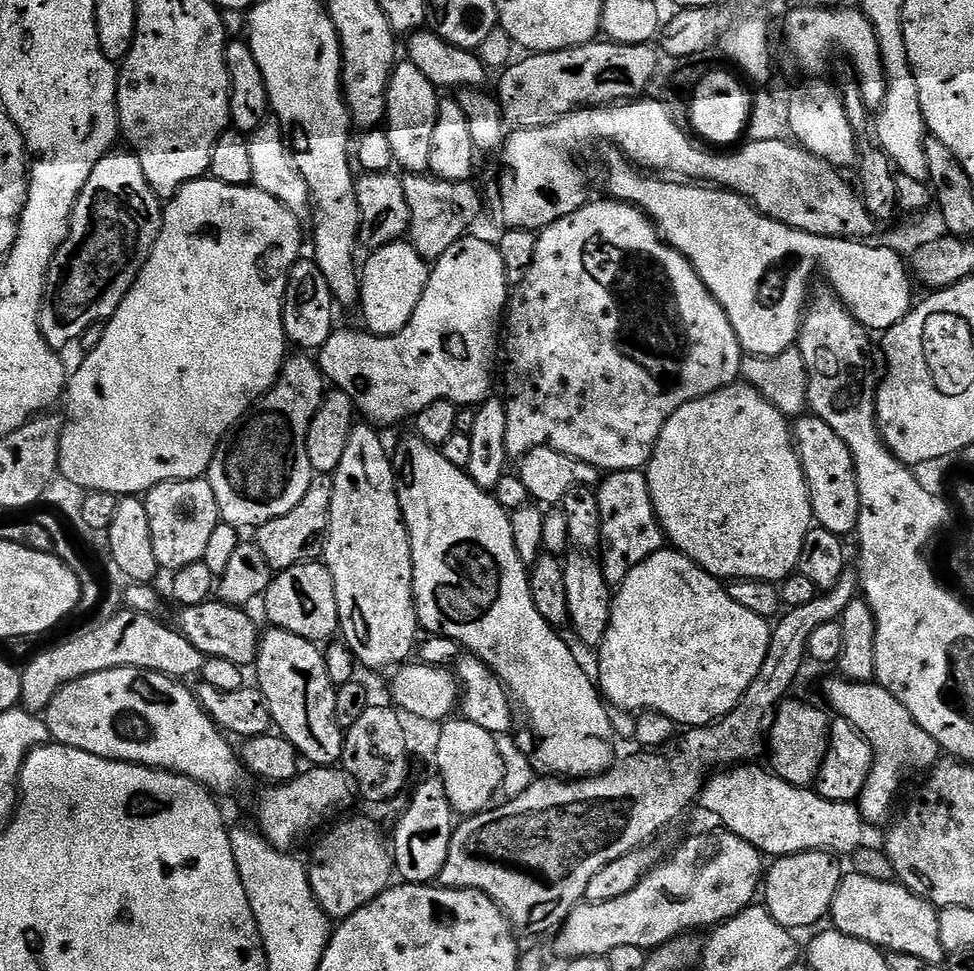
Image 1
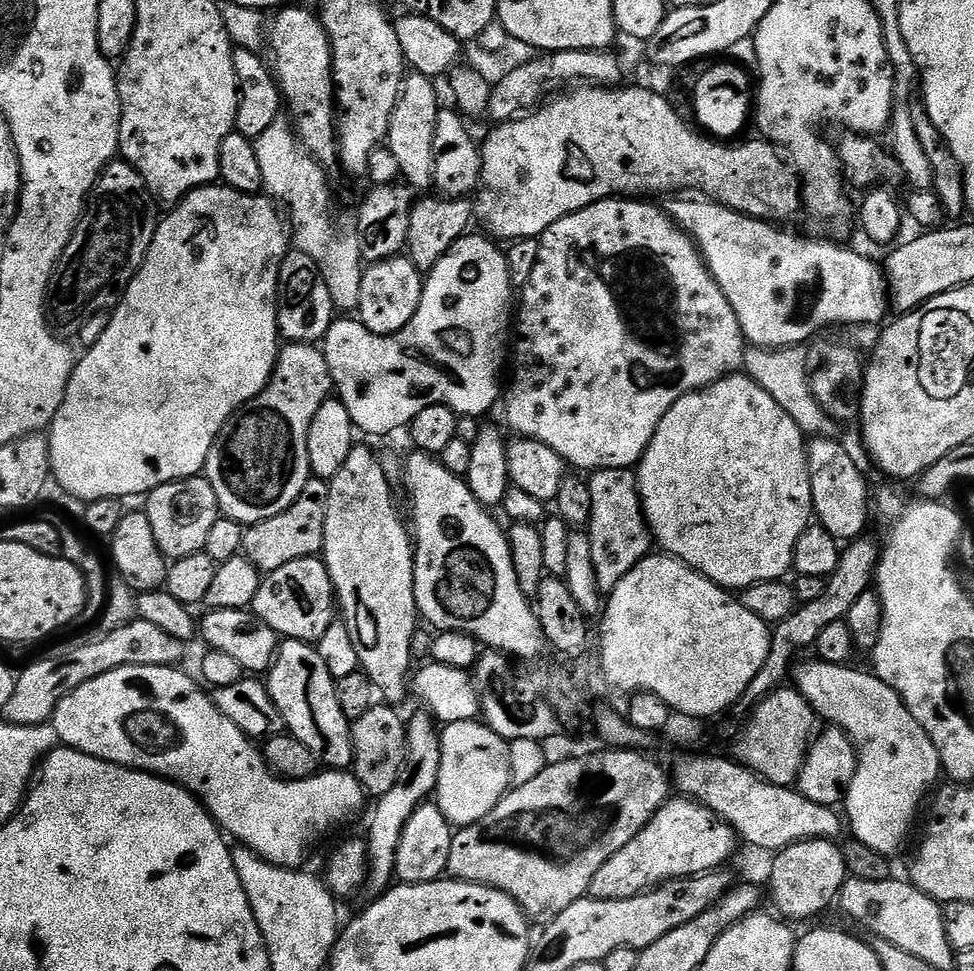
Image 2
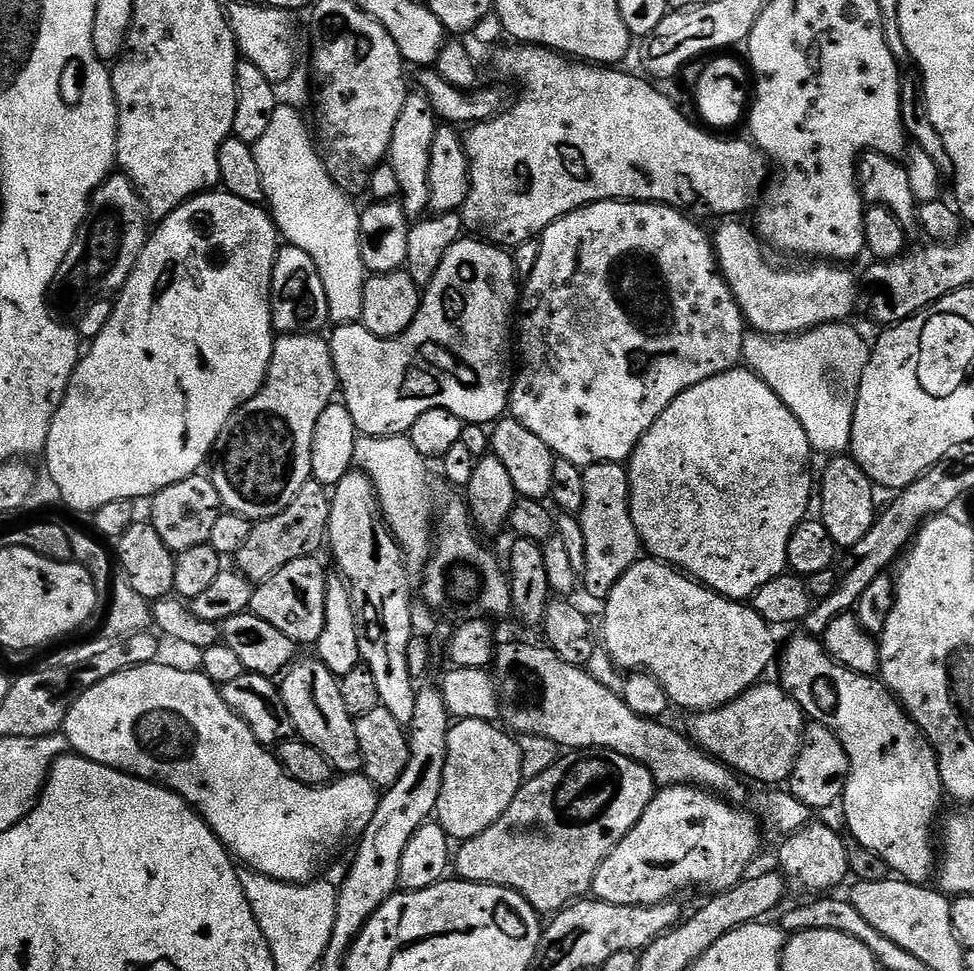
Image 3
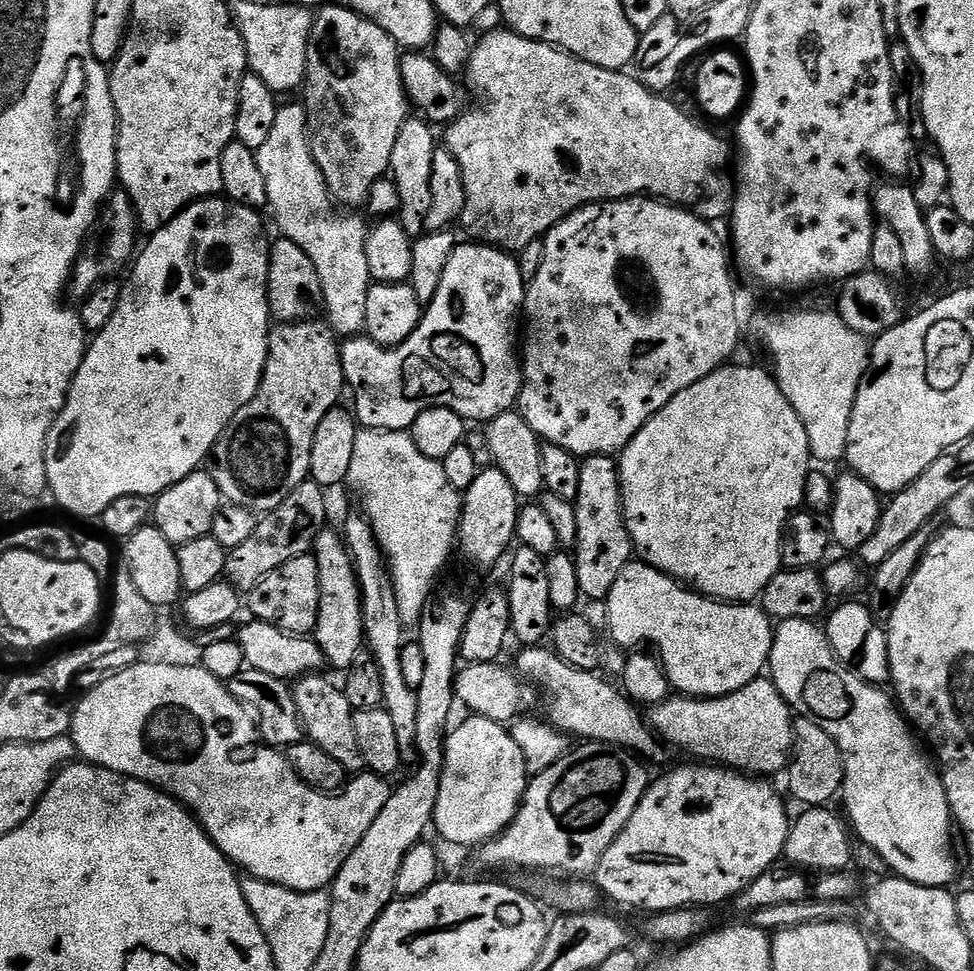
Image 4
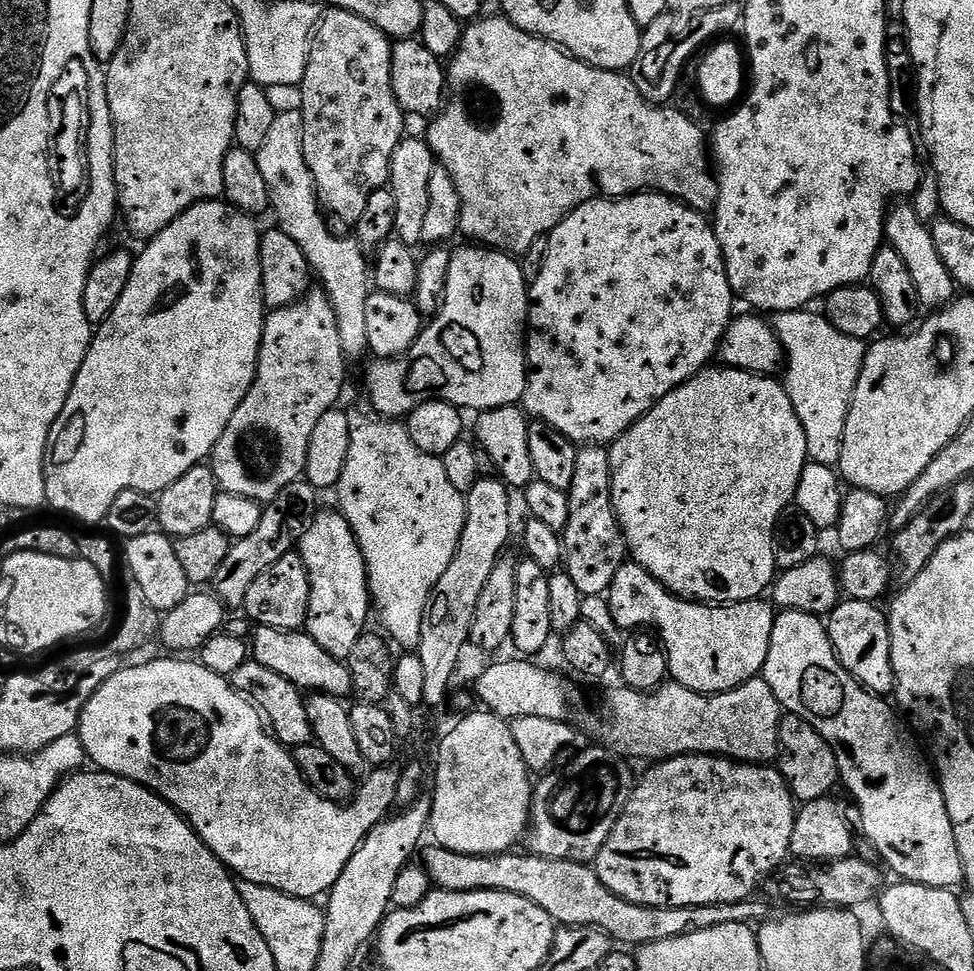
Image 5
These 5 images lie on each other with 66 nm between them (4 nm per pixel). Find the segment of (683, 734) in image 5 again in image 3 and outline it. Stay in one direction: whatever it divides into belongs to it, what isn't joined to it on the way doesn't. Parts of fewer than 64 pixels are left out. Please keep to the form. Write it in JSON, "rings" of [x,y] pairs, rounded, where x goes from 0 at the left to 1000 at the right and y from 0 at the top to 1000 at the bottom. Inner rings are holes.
{"rings":[[[777,702],[771,709],[767,709],[762,716],[754,719],[748,725],[742,725],[728,733],[716,733],[709,738],[705,757],[711,766],[721,773],[727,775],[740,787],[752,792],[757,799],[765,804],[777,803],[780,807],[793,807],[789,809],[801,809],[812,800],[817,781],[821,775],[821,769],[825,766],[825,751],[828,738],[825,732],[815,723],[815,719],[800,703],[784,704]]]}

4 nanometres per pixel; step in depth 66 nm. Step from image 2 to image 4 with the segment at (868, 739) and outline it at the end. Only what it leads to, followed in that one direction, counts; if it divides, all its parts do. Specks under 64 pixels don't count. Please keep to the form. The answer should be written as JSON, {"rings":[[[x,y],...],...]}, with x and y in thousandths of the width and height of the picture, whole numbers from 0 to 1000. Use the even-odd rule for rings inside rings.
{"rings":[[[803,639],[796,644],[795,654],[793,656],[793,668],[789,675],[787,686],[793,705],[800,711],[803,719],[812,727],[814,734],[818,738],[840,744],[840,748],[844,748],[844,752],[848,752],[848,756],[852,756],[852,760],[856,760],[856,764],[860,768],[860,772],[867,782],[864,825],[867,824],[868,830],[871,831],[872,841],[870,840],[870,843],[873,846],[873,849],[873,843],[875,843],[876,850],[874,849],[874,852],[877,854],[877,857],[877,852],[879,852],[878,860],[882,864],[890,867],[893,871],[897,871],[897,875],[901,875],[901,880],[906,880],[906,884],[910,884],[913,895],[923,905],[933,906],[943,912],[951,912],[952,915],[973,915],[976,911],[976,906],[982,902],[982,882],[977,878],[977,857],[973,854],[975,851],[978,852],[979,841],[977,832],[973,828],[973,819],[969,813],[969,803],[964,797],[962,788],[958,786],[954,775],[947,769],[937,747],[930,740],[927,732],[922,728],[921,722],[913,714],[912,718],[908,714],[909,710],[907,708],[887,703],[882,696],[876,694],[863,681],[859,680],[858,675],[854,673],[854,666],[850,663],[849,650],[843,644],[841,647],[840,644],[841,642],[832,639]]]}

